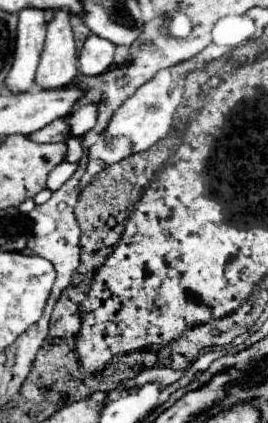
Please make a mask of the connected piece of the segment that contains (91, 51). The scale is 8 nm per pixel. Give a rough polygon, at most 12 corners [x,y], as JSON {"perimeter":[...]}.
{"perimeter":[[90,35],[80,51],[84,75],[104,73],[114,61],[114,43]]}

